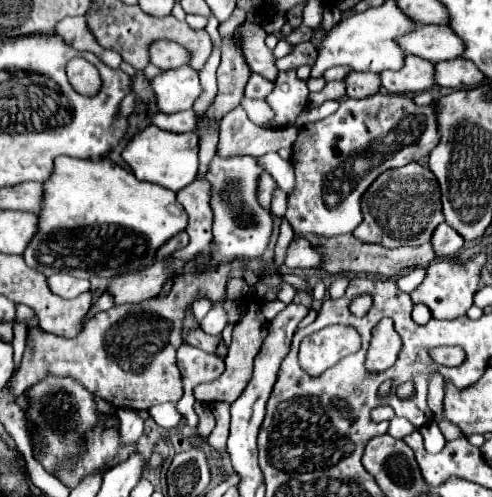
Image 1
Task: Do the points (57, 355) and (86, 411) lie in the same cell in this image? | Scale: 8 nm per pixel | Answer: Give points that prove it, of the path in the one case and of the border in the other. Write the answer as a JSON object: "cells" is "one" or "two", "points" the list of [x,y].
{"cells":"two","points":[[40,382],[47,375],[71,376],[71,379],[79,380],[79,383],[82,383],[83,387],[86,387],[87,391],[90,391],[95,397]]}

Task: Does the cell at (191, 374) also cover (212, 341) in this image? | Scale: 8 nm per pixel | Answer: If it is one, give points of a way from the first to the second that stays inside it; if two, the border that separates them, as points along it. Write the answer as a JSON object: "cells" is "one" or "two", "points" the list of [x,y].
{"cells":"two","points":[[184,342],[186,344],[195,346],[196,348],[203,350],[204,352],[217,353]]}

